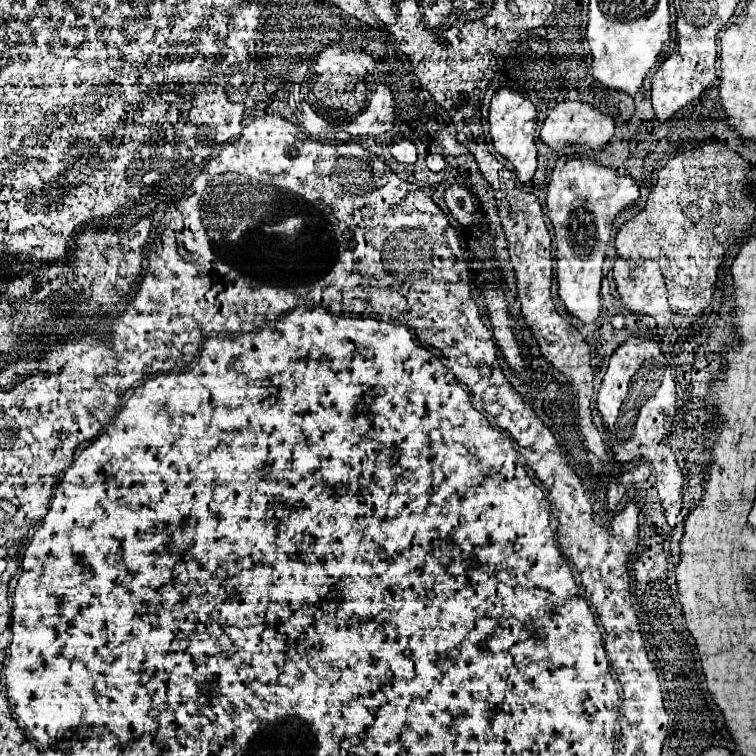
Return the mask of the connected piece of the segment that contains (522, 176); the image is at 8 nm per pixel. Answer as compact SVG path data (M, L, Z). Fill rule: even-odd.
M499 88L499 92L491 100L489 112L489 134L495 150L513 164L513 170L521 184L527 184L537 170L537 150L535 150L535 106L519 92L509 88Z

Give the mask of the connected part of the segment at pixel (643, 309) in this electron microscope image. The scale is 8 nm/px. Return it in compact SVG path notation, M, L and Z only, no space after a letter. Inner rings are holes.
M617 258L615 266L613 266L613 278L617 284L617 292L629 312L641 314L641 316L653 316L657 320L659 328L665 328L671 322L673 312L667 304L667 288L665 288L665 280L661 276L657 262L641 262L639 264L639 262ZM633 264L637 264L637 266L633 266Z

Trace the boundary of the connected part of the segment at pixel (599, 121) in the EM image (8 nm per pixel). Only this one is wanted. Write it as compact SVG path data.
M563 102L559 104L543 122L541 128L541 140L551 148L551 150L563 150L563 146L583 146L587 150L593 152L601 152L613 138L613 120L601 112L597 112L595 108L591 108L589 104L581 104L581 102Z

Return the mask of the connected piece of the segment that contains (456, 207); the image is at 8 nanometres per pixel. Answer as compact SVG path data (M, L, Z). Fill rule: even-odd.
M447 186L445 188L445 204L449 208L449 214L463 226L471 228L475 224L475 204L471 200L471 194L463 186Z

